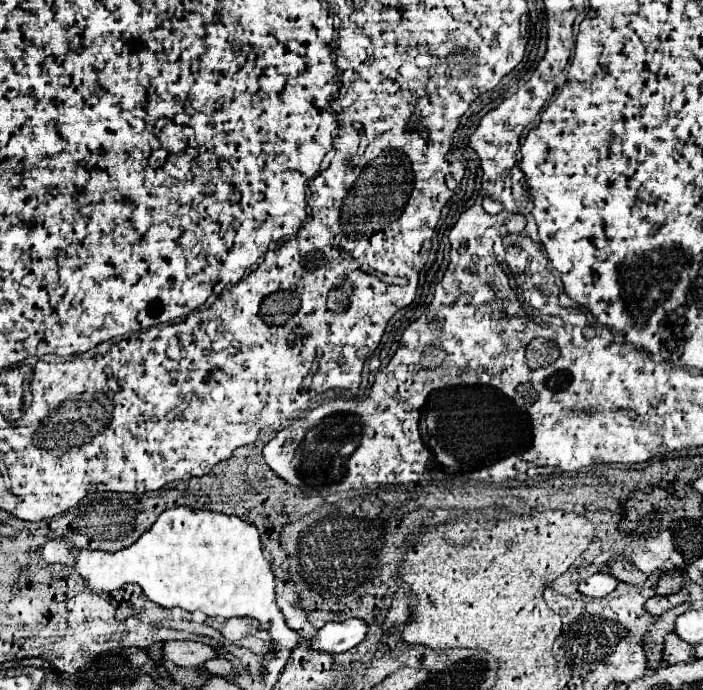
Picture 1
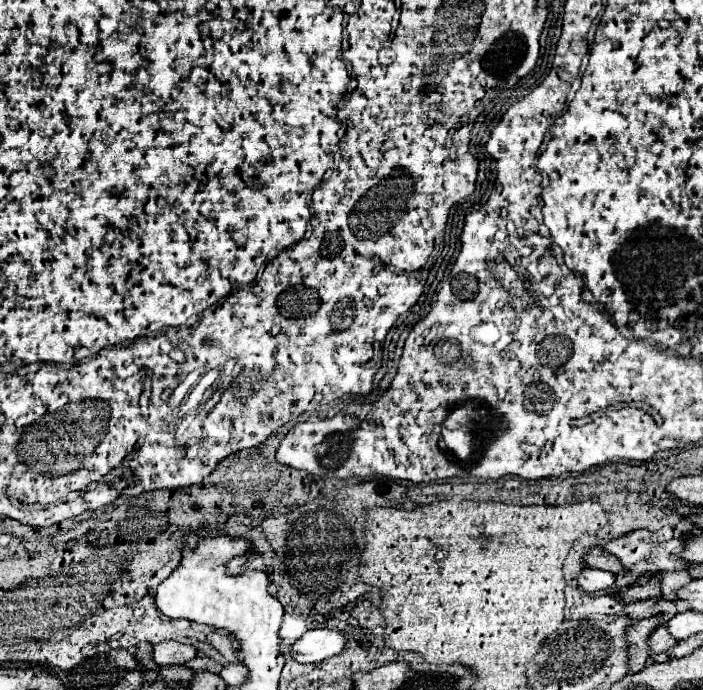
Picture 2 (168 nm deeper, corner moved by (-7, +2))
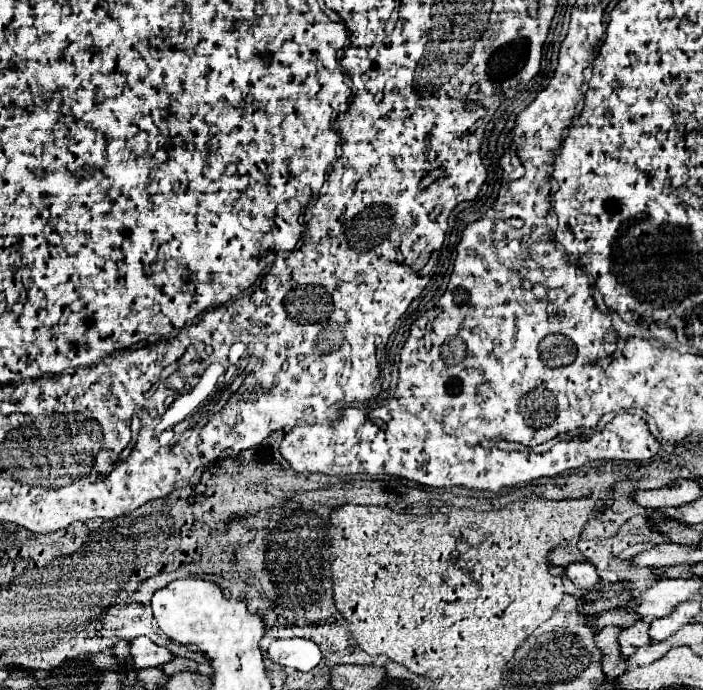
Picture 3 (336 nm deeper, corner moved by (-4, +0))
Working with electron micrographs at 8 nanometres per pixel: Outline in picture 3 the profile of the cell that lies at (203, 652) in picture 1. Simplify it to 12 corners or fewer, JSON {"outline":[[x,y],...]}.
{"outline":[[145,636],[129,642],[135,668],[157,668],[173,660],[167,648]]}

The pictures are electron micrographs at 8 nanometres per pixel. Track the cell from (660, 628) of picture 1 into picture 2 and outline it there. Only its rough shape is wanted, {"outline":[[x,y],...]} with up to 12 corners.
{"outline":[[652,616],[626,630],[630,672],[644,670],[650,636],[664,616]]}

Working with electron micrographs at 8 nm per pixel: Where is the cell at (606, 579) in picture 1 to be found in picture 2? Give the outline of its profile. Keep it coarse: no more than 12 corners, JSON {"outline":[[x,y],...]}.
{"outline":[[584,568],[578,584],[588,594],[606,592],[616,576],[606,570]]}

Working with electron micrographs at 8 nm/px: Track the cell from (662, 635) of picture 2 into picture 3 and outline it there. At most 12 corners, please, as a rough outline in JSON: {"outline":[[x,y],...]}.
{"outline":[[645,620],[621,630],[619,648],[625,658],[651,642]]}

